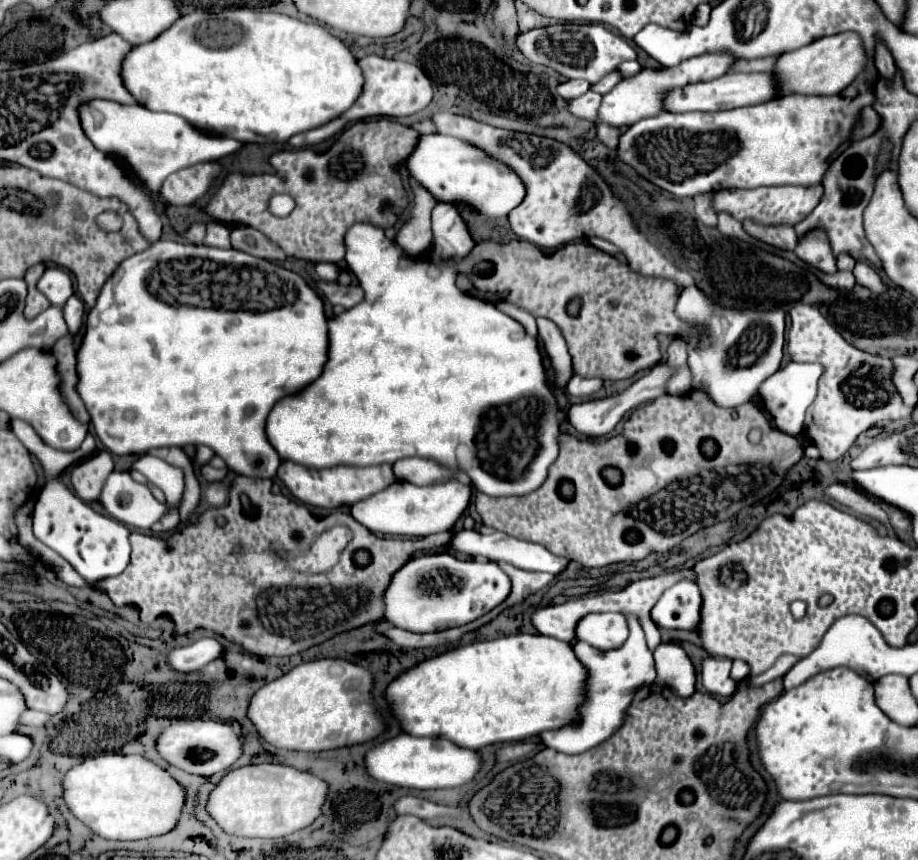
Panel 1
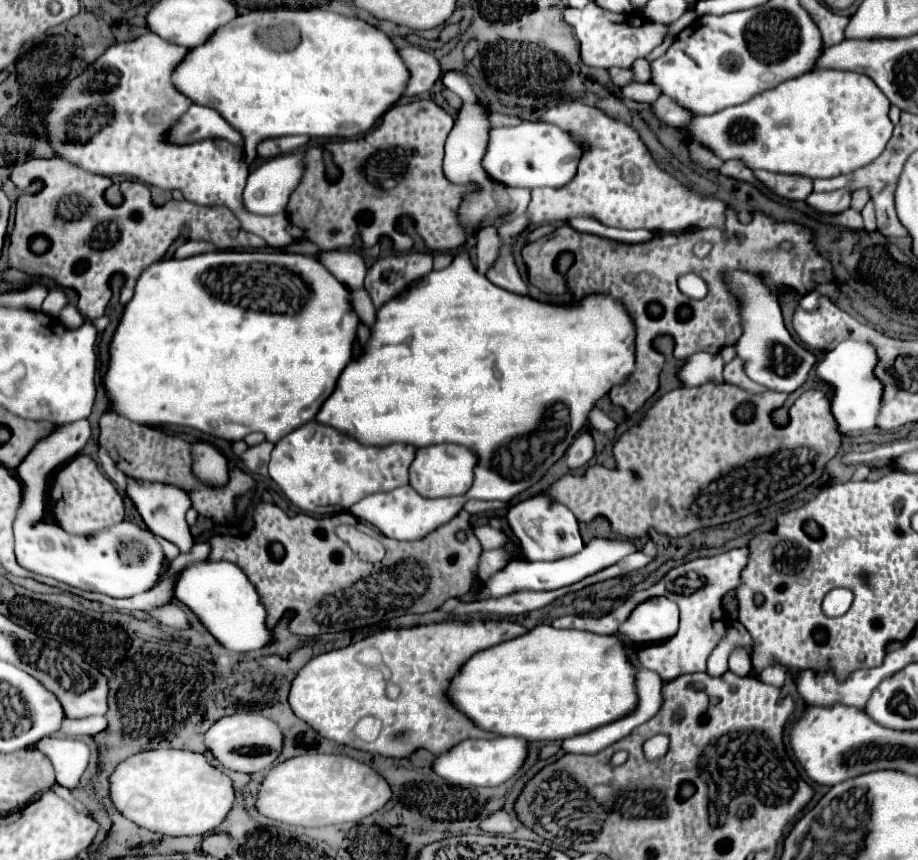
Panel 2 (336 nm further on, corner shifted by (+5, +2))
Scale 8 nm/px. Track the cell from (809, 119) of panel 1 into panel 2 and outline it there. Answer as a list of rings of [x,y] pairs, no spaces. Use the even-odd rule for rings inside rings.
[[[813,70],[797,78],[785,80],[779,86],[757,94],[755,98],[715,112],[711,116],[697,116],[691,122],[679,126],[679,140],[697,142],[711,150],[723,162],[739,160],[749,170],[767,170],[775,174],[795,174],[805,178],[835,178],[849,174],[861,166],[873,162],[891,138],[893,124],[887,116],[889,100],[875,86],[875,82],[857,72],[841,70]]]

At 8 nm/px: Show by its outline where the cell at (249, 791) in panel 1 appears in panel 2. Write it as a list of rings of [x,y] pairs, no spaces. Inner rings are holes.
[[[341,754],[295,756],[271,768],[257,792],[255,808],[261,816],[305,828],[357,822],[391,798],[389,784],[367,764]]]

